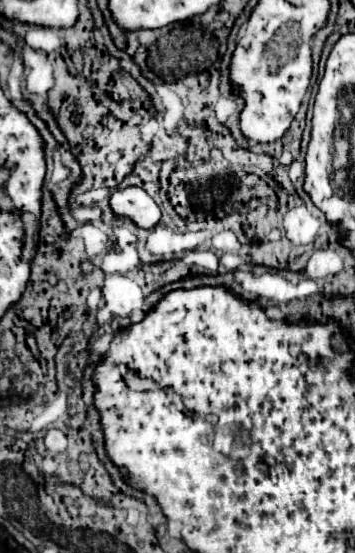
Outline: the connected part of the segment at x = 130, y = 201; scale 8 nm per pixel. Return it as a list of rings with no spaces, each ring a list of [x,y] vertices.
[[[125,187],[113,191],[111,209],[119,217],[127,217],[135,221],[143,229],[151,229],[161,221],[161,211],[157,203],[139,187]]]

